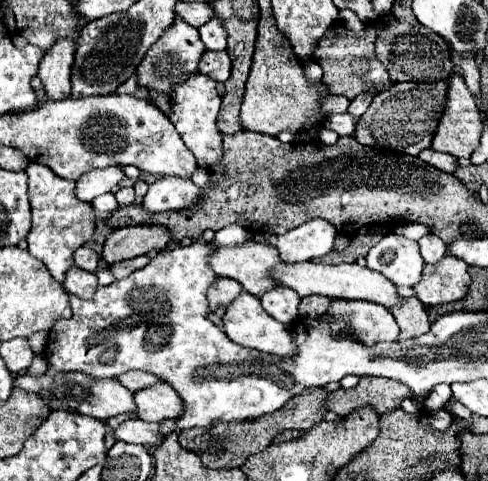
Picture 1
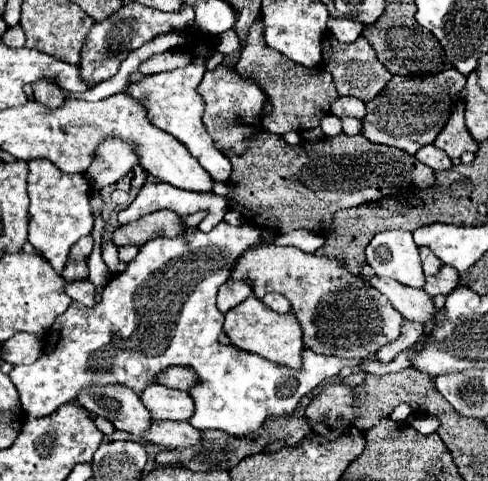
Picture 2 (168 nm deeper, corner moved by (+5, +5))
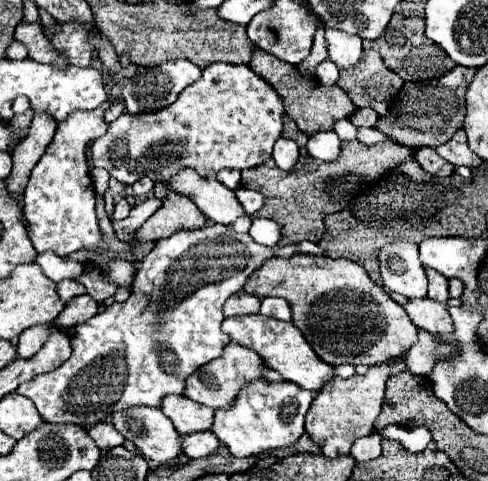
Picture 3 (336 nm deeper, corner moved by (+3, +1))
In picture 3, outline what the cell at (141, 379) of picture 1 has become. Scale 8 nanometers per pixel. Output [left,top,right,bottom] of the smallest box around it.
[184,341,266,409]

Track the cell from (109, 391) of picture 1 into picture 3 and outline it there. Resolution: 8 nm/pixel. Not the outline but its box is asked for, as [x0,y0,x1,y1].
[110,407,182,465]

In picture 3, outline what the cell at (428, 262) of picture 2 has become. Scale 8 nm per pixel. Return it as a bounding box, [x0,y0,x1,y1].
[426,269,450,305]

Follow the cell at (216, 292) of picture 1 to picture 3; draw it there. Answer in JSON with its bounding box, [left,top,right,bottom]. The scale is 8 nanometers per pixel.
[224,293,260,317]

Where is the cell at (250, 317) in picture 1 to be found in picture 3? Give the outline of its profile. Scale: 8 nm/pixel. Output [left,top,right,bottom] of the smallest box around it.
[222,315,334,391]

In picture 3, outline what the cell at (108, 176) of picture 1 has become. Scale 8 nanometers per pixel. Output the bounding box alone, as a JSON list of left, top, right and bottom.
[90,63,284,185]

